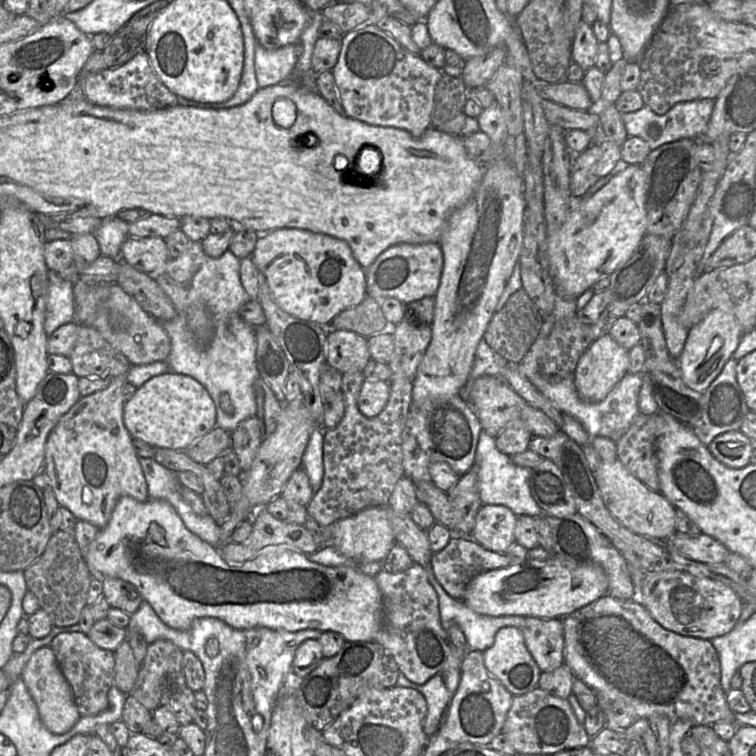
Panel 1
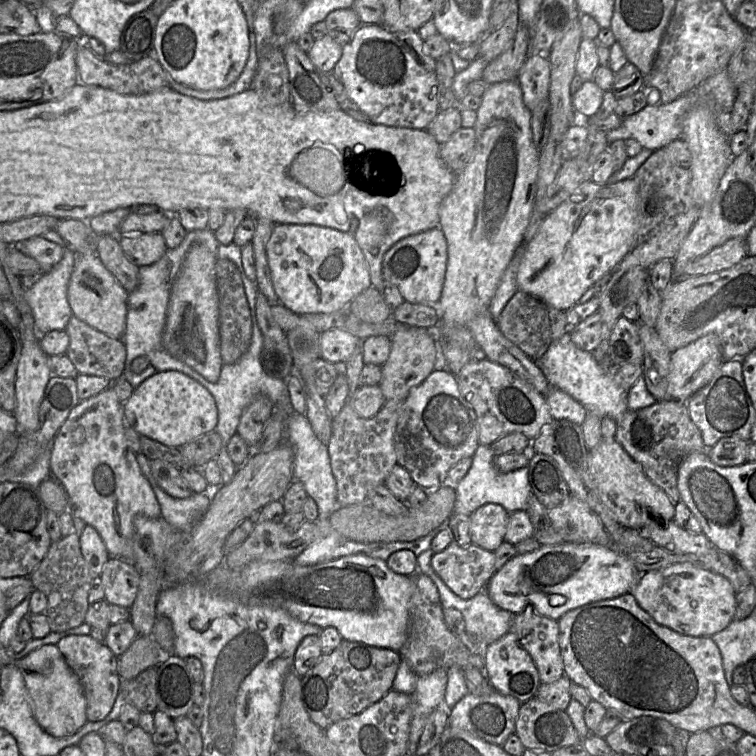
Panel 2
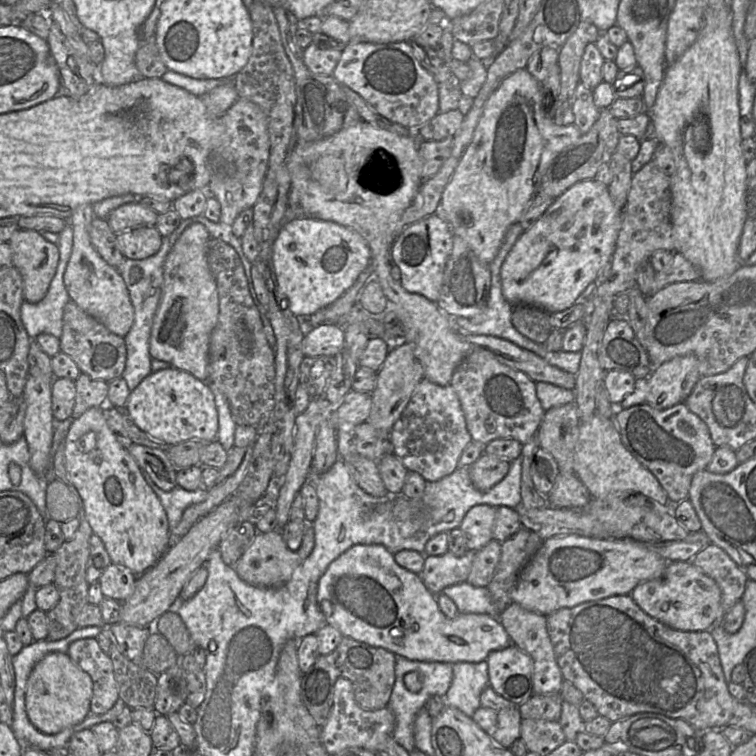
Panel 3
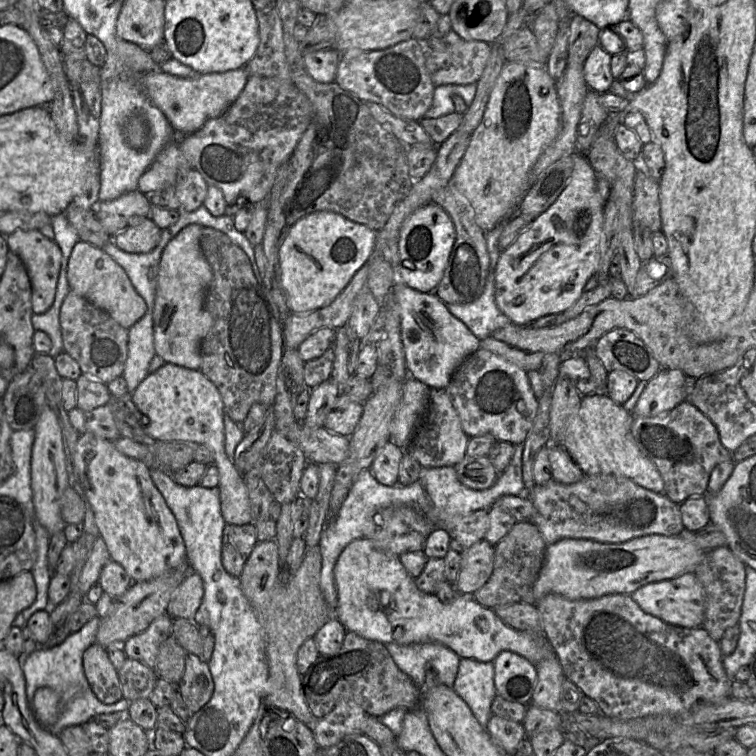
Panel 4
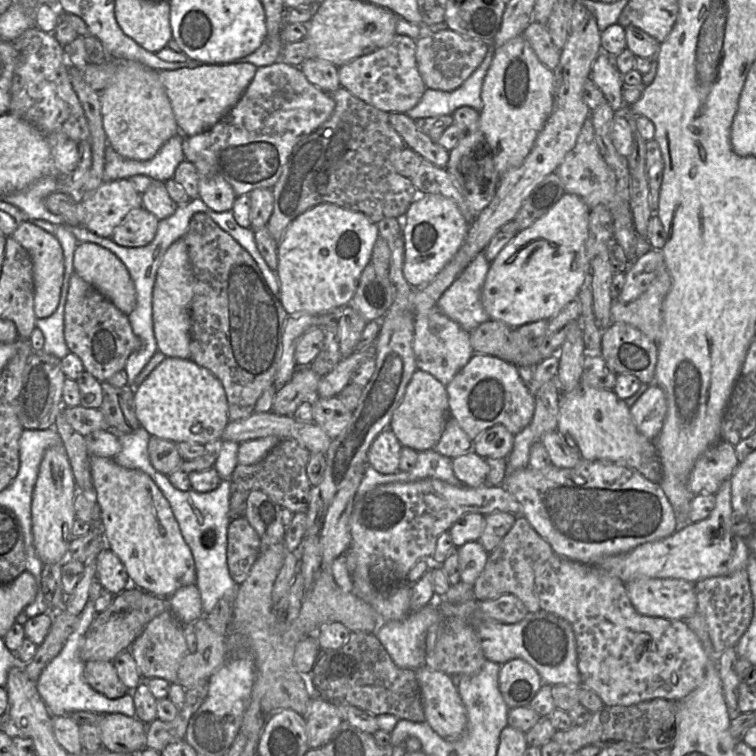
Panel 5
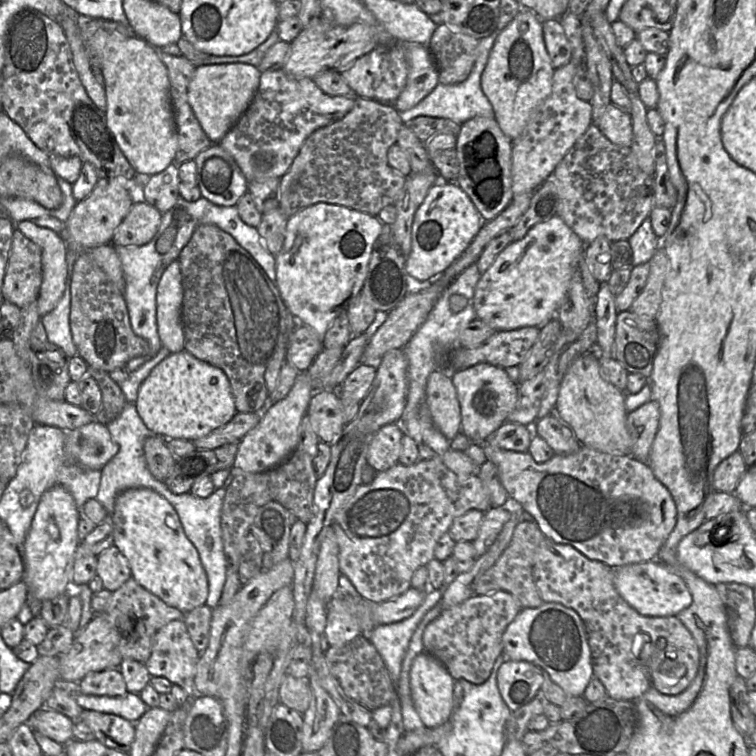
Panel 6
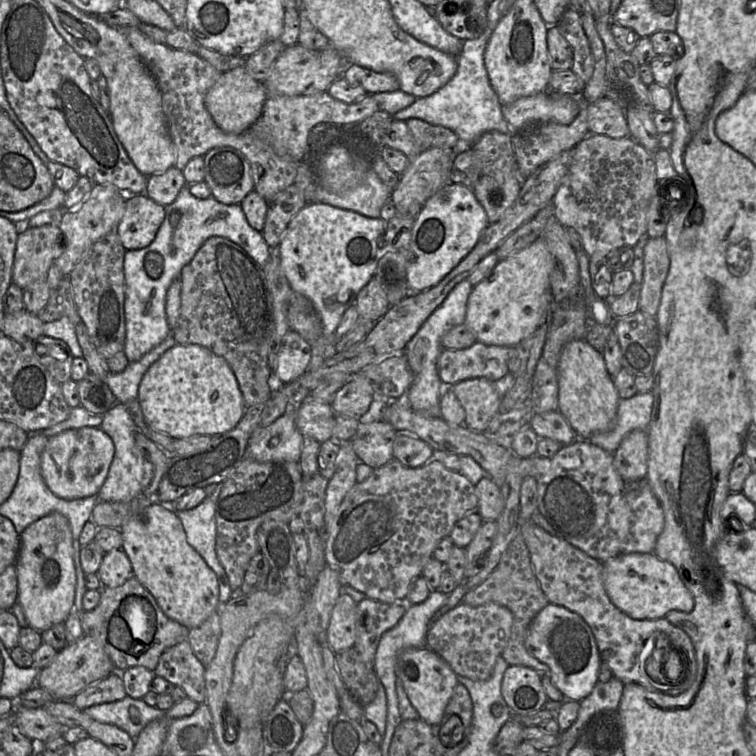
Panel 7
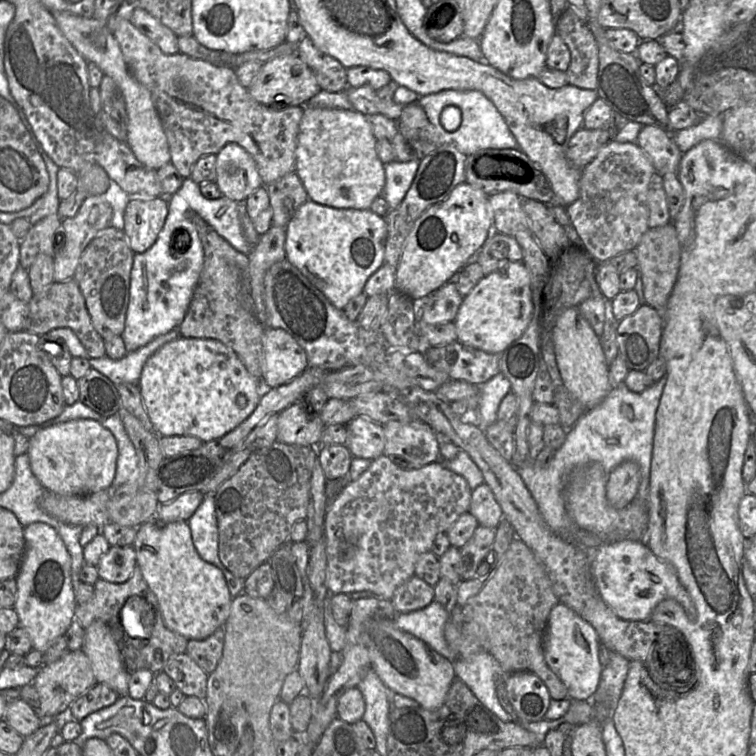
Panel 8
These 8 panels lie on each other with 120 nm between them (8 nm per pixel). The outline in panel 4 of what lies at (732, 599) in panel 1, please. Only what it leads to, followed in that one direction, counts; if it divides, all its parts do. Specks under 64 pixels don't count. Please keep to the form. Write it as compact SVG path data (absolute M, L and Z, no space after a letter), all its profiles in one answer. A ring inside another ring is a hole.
M694 573L648 583L634 591L631 597L644 612L665 623L684 628L702 627L705 610L704 592Z

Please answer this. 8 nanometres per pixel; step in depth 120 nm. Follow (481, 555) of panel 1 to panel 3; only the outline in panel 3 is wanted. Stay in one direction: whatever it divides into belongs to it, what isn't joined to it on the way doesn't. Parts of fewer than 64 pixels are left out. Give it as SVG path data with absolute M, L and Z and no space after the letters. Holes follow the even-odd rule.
M467 550L462 556L449 551L440 556L426 556L419 574L425 587L434 595L445 588L467 581L476 551Z

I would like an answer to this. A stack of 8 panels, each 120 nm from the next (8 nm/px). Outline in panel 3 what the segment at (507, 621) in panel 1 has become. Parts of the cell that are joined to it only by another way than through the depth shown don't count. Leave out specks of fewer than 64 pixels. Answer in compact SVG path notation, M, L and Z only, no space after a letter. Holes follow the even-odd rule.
M463 582L447 587L441 593L454 601L459 613L487 614L499 619L500 612L494 605L487 587L475 587Z

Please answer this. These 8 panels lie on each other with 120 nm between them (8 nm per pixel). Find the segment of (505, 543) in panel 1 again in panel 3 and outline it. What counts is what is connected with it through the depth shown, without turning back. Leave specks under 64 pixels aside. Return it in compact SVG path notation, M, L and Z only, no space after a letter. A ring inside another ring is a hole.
M476 505L465 515L459 528L464 534L468 550L478 551L493 540L496 508Z

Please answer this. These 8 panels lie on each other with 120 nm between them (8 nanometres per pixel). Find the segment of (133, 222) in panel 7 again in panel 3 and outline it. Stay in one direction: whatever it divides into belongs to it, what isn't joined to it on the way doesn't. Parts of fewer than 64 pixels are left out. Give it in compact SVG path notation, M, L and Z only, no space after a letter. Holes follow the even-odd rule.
M141 226L117 234L117 244L125 258L142 260L158 252L162 238L155 226Z

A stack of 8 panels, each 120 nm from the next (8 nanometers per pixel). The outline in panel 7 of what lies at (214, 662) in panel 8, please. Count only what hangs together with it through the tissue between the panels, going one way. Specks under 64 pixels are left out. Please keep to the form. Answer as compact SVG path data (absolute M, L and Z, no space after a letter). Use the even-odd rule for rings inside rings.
M217 610L200 626L189 629L187 640L204 667L208 666L215 656L220 634L220 617Z

